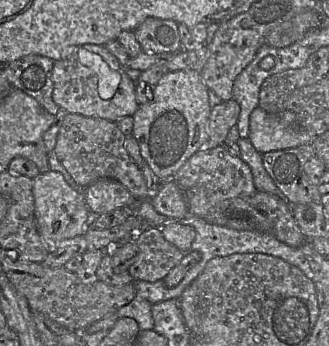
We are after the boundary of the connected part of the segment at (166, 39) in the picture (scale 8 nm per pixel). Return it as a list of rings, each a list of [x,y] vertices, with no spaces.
[[[147,18],[133,32],[143,52],[173,55],[182,48],[178,23],[171,19]]]

